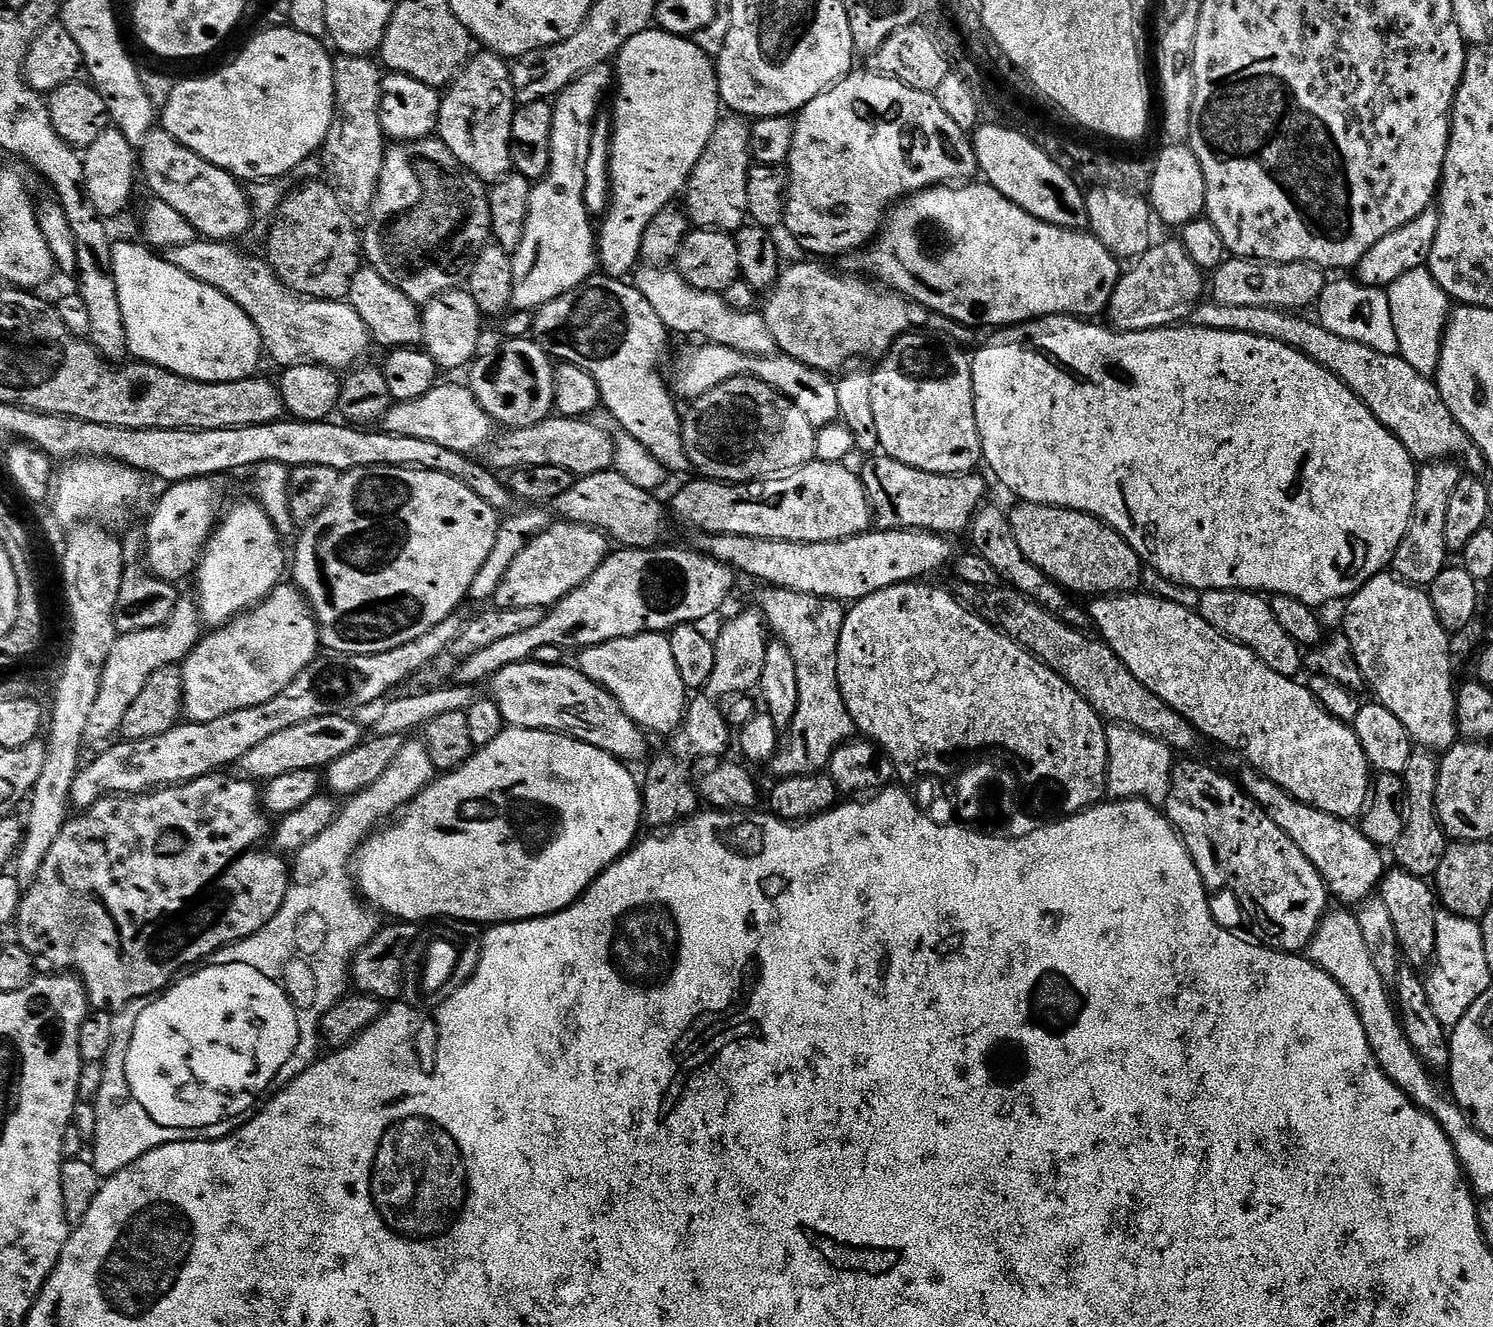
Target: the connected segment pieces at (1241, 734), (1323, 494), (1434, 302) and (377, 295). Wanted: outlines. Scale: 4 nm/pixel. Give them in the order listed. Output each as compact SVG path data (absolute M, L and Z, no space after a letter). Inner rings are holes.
M1128 590L1123 594L1105 594L1095 597L1087 605L1087 609L1091 623L1100 627L1100 632L1098 632L1099 639L1103 640L1110 650L1114 650L1114 654L1124 663L1126 670L1130 670L1130 674L1134 674L1134 678L1138 678L1138 682L1142 682L1142 686L1146 686L1155 696L1162 698L1162 702L1166 702L1178 714L1185 716L1201 737L1209 736L1210 739L1217 740L1222 747L1229 748L1232 752L1241 752L1256 767L1253 769L1259 775L1270 778L1270 782L1274 782L1279 788L1289 792L1293 798L1301 800L1303 804L1309 804L1311 808L1317 808L1326 814L1346 821L1351 821L1363 813L1370 795L1370 779L1368 780L1370 765L1356 737L1355 727L1349 726L1345 721L1331 716L1312 697L1311 690L1303 683L1299 684L1299 679L1283 676L1274 670L1270 670L1270 666L1266 666L1266 662L1258 659L1245 644L1239 644L1237 640L1231 640L1228 636L1223 636L1221 632L1214 630L1214 626L1204 623L1204 619L1200 615L1193 615L1191 624L1184 617L1188 612L1186 605L1175 604L1172 600L1163 600L1160 596L1147 596L1144 592L1136 593L1136 590Z
M1040 316L1040 317L1038 317L1038 318L1037 318L1037 320L1027 320L1027 321L1025 321L1025 323L1024 323L1024 324L1010 324L1010 325L1008 325L1008 326L1007 326L1007 327L1005 327L1005 328L1002 328L1002 329L999 329L999 330L996 330L996 331L993 331L993 332L992 332L992 333L991 333L991 335L989 335L989 336L992 336L992 337L990 337L990 338L989 338L989 340L988 340L988 344L984 344L984 345L982 345L982 346L981 346L981 348L980 348L980 352L976 352L976 353L974 353L974 354L973 354L973 356L970 356L970 363L971 363L971 366L972 366L972 397L973 397L973 398L974 398L974 418L975 418L975 419L976 419L976 421L977 421L977 422L978 422L978 438L979 438L979 439L980 439L980 455L981 455L981 457L982 457L982 460L983 460L983 463L984 463L984 464L985 464L985 465L986 465L986 464L987 464L987 463L988 463L988 468L989 468L989 470L990 470L990 471L992 471L992 472L993 472L993 474L994 474L994 475L996 475L996 476L997 476L997 478L998 478L998 479L1000 479L1000 480L1001 480L1001 482L1002 482L1002 483L1004 483L1004 484L1005 484L1005 486L1006 486L1006 487L1008 487L1008 488L1009 488L1009 490L1010 490L1010 491L1012 491L1012 492L1013 492L1013 494L1014 494L1014 495L1016 495L1016 496L1017 496L1017 497L1016 497L1016 498L1015 498L1015 499L1016 499L1016 500L1017 500L1017 501L1020 501L1020 502L1023 502L1023 503L1025 503L1025 504L1046 504L1046 505L1048 505L1048 507L1049 507L1049 508L1068 508L1068 509L1069 509L1069 510L1070 510L1070 511L1071 511L1071 512L1084 512L1084 513L1085 513L1085 514L1087 514L1087 515L1088 515L1088 516L1095 516L1095 517L1096 517L1096 519L1097 519L1097 520L1101 520L1101 521L1102 521L1102 523L1103 523L1103 524L1107 524L1107 525L1108 525L1108 527L1109 527L1109 528L1113 528L1113 530L1115 530L1115 531L1116 531L1116 533L1118 533L1118 534L1119 534L1119 535L1120 535L1120 536L1123 536L1123 538L1124 538L1124 541L1125 541L1125 542L1127 542L1127 544L1128 544L1128 545L1130 545L1130 547L1131 547L1131 548L1133 548L1133 549L1134 549L1134 551L1135 551L1135 552L1136 552L1136 554L1137 554L1137 556L1139 556L1139 557L1140 557L1140 559L1141 559L1141 561L1143 561L1143 563L1144 563L1144 564L1145 564L1145 565L1147 565L1147 567L1148 567L1148 564L1149 564L1149 566L1150 566L1150 567L1152 567L1152 568L1153 568L1153 570L1154 570L1154 571L1156 571L1156 572L1157 572L1157 574L1158 574L1158 575L1160 575L1160 576L1161 576L1161 578L1162 578L1162 579L1164 579L1164 580L1169 580L1169 582L1170 582L1170 583L1172 583L1172 584L1185 584L1185 586L1186 586L1186 587L1188 587L1188 588L1196 588L1196 589L1195 589L1195 590L1207 590L1207 589L1209 589L1209 588L1235 588L1235 589L1237 589L1237 590L1243 590L1243 591L1246 591L1246 592L1255 592L1255 593L1257 593L1257 594L1271 594L1271 595L1272 595L1272 596L1289 596L1289 597L1290 597L1290 598L1294 598L1294 599L1295 599L1295 600L1297 600L1297 601L1298 601L1298 602L1302 602L1302 603L1303 603L1303 604L1307 604L1307 605L1309 605L1309 606L1317 606L1317 605L1316 605L1316 604L1328 604L1328 603L1330 603L1330 602L1331 602L1331 600L1340 600L1340 599L1341 599L1341 600L1340 600L1340 601L1343 601L1343 600L1344 600L1344 599L1345 599L1345 598L1347 598L1347 597L1349 597L1349 596L1351 596L1351 595L1352 595L1352 593L1353 593L1353 592L1356 592L1356 591L1358 591L1358 589L1360 589L1360 588L1361 588L1361 587L1362 587L1362 586L1363 586L1363 585L1364 585L1364 583L1366 583L1366 581L1367 581L1367 580L1368 580L1368 579L1369 579L1369 578L1370 578L1370 577L1372 577L1372 576L1375 576L1375 575L1377 575L1377 573L1379 573L1379 572L1380 572L1380 571L1381 571L1381 569L1383 569L1383 568L1380 568L1380 567L1382 567L1382 566L1383 566L1383 564L1384 564L1384 567L1385 567L1385 565L1387 565L1387 564L1388 564L1388 563L1389 563L1389 561L1391 561L1391 559L1392 559L1392 557L1393 557L1393 556L1395 556L1395 555L1396 555L1396 548L1397 548L1397 547L1398 547L1398 546L1399 546L1399 545L1400 545L1400 543L1401 543L1401 542L1402 542L1402 538L1403 538L1403 537L1404 537L1404 535L1405 535L1405 534L1406 534L1406 530L1407 530L1407 529L1408 529L1408 523L1409 523L1409 522L1410 522L1410 518L1411 518L1411 517L1412 517L1412 503L1413 503L1413 502L1414 502L1414 498L1415 498L1415 497L1416 497L1416 474L1417 474L1417 471L1418 471L1418 464L1417 464L1417 461L1415 461L1415 460L1413 460L1413 458L1412 458L1412 456L1411 456L1411 454L1409 454L1409 453L1408 453L1408 451L1407 451L1407 450L1406 450L1406 446L1402 446L1402 442L1398 442L1398 438L1397 438L1397 437L1396 437L1396 436L1395 436L1395 434L1393 434L1393 433L1392 433L1392 432L1391 432L1391 431L1390 431L1390 430L1386 430L1386 426L1382 426L1382 422L1378 422L1378 418L1374 418L1374 414L1373 414L1373 413L1372 413L1372 411L1370 411L1370 409L1369 409L1369 408L1367 408L1367 406L1366 406L1366 405L1364 405L1364 403L1363 403L1363 402L1361 402L1361 400L1360 400L1360 398L1359 398L1359 396L1355 396L1355 395L1354 395L1354 393L1352 393L1352 392L1351 392L1351 391L1350 391L1350 390L1349 390L1349 388L1348 388L1348 387L1346 387L1346 386L1345 386L1345 384L1343 384L1343 382L1342 382L1342 381L1340 381L1340 379L1339 379L1339 378L1338 378L1338 377L1337 377L1337 376L1335 376L1335 375L1334 375L1334 373L1333 373L1333 372L1330 372L1330 371L1328 371L1328 369L1326 369L1326 368L1324 368L1324 367L1323 367L1323 366L1322 366L1322 365L1320 365L1320 364L1319 364L1319 363L1318 363L1318 362L1314 362L1314 361L1313 361L1313 360L1312 360L1312 359L1311 359L1311 358L1310 358L1310 357L1308 357L1308 356L1307 356L1307 355L1306 355L1306 353L1305 353L1305 352L1299 352L1299 350L1297 350L1297 348L1291 348L1291 347L1290 347L1290 346L1286 346L1286 345L1285 345L1285 344L1283 344L1283 343L1282 343L1282 342L1274 342L1274 341L1273 341L1273 340L1271 340L1271 339L1270 339L1270 338L1262 338L1262 337L1261 337L1261 336L1255 336L1255 335L1254 335L1254 334L1242 334L1242 333L1241 333L1241 332L1223 332L1223 331L1222 331L1222 330L1210 330L1210 329L1209 329L1209 328L1193 328L1193 327L1191 327L1191 326L1185 326L1185 328L1180 328L1180 327L1184 327L1184 326L1165 326L1165 327L1163 327L1163 328L1151 328L1151 329L1150 329L1150 330L1138 330L1138 331L1137 331L1137 332L1121 332L1121 331L1119 331L1119 330L1113 330L1113 329L1112 329L1112 328L1111 328L1111 327L1108 327L1108 326L1105 326L1105 328L1103 328L1103 326L1102 326L1102 325L1100 325L1100 324L1096 324L1096 323L1100 323L1100 322L1093 322L1093 321L1092 321L1092 320L1091 320L1091 319L1088 319L1088 318L1077 318L1077 317L1074 317L1074 316Z
M1427 267L1410 270L1392 284L1386 293L1390 302L1390 318L1394 318L1394 334L1398 334L1399 356L1418 374L1435 377L1440 361L1440 344L1448 327L1450 297L1434 282Z
M361 266L352 275L348 287L347 303L352 305L362 322L366 322L368 335L384 347L384 350L393 348L411 348L421 343L422 328L420 313L416 302L395 283L384 280L371 266Z

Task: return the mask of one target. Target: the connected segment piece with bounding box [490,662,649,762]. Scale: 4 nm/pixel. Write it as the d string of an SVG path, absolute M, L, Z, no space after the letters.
M525 662L523 664L511 664L506 666L502 670L498 670L496 675L491 677L490 685L492 684L492 692L490 692L490 698L498 706L498 710L502 714L505 725L514 728L542 728L546 732L559 732L566 736L573 736L575 740L581 740L586 742L590 746L594 746L598 750L603 752L609 752L610 755L615 756L617 760L625 762L633 762L632 760L640 760L648 752L648 740L649 737L642 731L640 725L636 724L632 719L623 712L618 706L618 702L613 696L605 690L600 688L594 682L590 682L590 678L586 678L575 667L563 668L560 664L532 664L536 662Z

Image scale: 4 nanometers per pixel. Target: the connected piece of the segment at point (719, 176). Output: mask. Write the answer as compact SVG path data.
M726 118L717 123L714 138L704 148L685 184L683 209L689 223L695 227L735 232L745 225L748 216L746 186L752 159L748 152L747 127L736 120Z

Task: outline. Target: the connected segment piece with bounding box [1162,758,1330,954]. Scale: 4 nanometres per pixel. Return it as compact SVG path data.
M1188 758L1175 765L1172 780L1168 786L1168 796L1162 808L1173 828L1184 840L1194 866L1198 866L1204 886L1209 890L1229 888L1236 895L1238 903L1244 907L1248 920L1252 923L1251 935L1259 943L1283 952L1303 953L1313 943L1315 930L1320 920L1329 911L1330 893L1318 870L1294 846L1294 842L1266 813L1247 795L1235 779L1227 780L1220 772L1207 768L1204 764L1191 764Z

